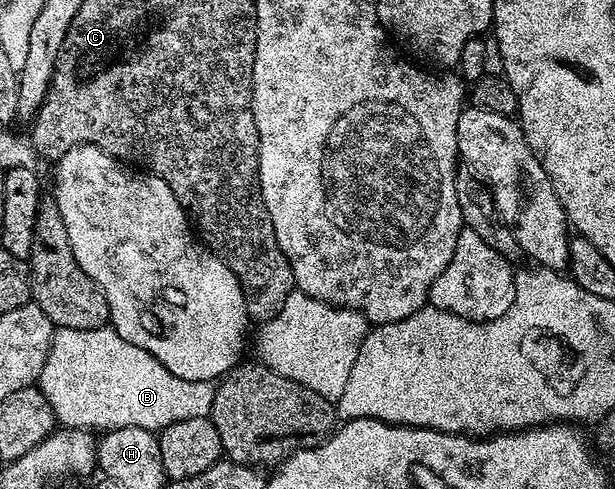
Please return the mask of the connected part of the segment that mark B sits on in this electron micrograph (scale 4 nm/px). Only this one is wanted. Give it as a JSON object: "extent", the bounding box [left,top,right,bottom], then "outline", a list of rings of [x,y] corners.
{"extent":[39,326,216,434],"outline":[[[106,326],[95,330],[57,328],[39,387],[66,428],[142,428],[157,434],[175,422],[209,416],[216,385],[209,380],[175,378],[159,358],[131,346],[127,338],[119,338],[113,327]]]}

